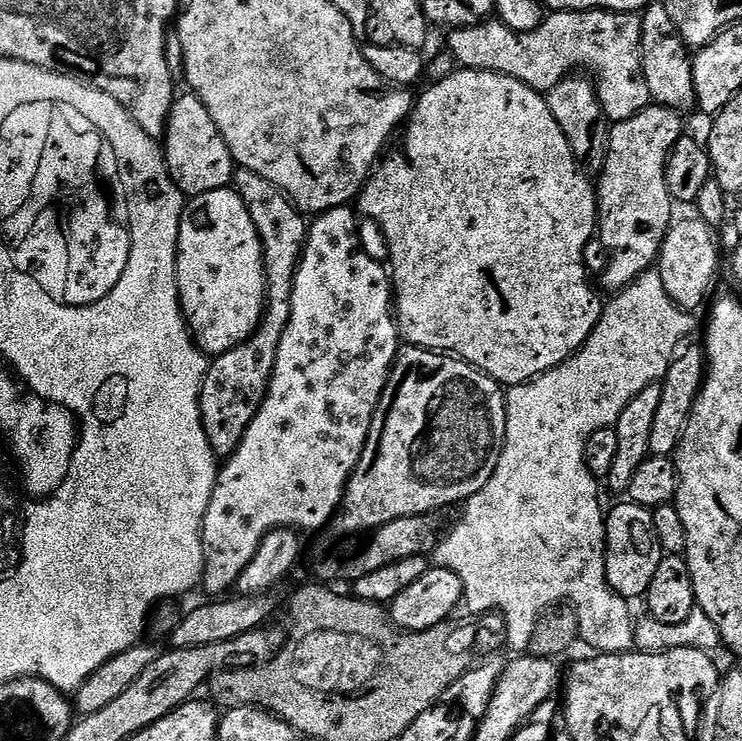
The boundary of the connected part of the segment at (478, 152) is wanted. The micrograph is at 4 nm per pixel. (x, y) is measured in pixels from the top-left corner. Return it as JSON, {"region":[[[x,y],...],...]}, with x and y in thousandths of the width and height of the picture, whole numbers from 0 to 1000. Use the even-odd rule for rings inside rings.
{"region":[[[637,92],[612,94],[605,103],[592,104],[567,130],[557,139],[554,152],[547,163],[550,179],[544,184],[544,205],[534,205],[530,211],[519,209],[508,220],[503,233],[491,247],[491,255],[485,258],[482,266],[482,286],[487,293],[503,297],[509,306],[518,312],[518,318],[523,323],[523,351],[526,358],[526,377],[531,390],[531,425],[534,441],[539,444],[539,452],[557,470],[575,470],[584,475],[594,478],[608,478],[633,491],[652,506],[668,514],[675,521],[689,521],[693,518],[708,518],[710,513],[717,513],[721,507],[728,507],[732,502],[739,502],[743,497],[751,497],[759,486],[767,486],[776,474],[782,471],[792,459],[792,452],[803,444],[803,437],[811,425],[811,405],[803,401],[803,394],[798,390],[798,383],[792,379],[792,367],[787,363],[787,333],[792,328],[799,328],[806,313],[806,293],[803,290],[803,256],[799,244],[791,243],[782,231],[783,223],[774,213],[768,202],[768,192],[763,192],[763,181],[757,181],[757,170],[747,165],[747,154],[741,154],[741,143],[737,134],[729,126],[722,124],[714,116],[698,111],[693,105],[679,103],[674,97],[642,97]]]}

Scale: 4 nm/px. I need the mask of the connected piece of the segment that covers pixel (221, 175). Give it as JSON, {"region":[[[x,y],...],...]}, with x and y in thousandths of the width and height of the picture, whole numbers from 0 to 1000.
{"region":[[[239,128],[233,134],[226,173],[218,185],[218,204],[232,243],[249,266],[283,262],[283,256],[306,254],[314,247],[315,217],[310,202],[299,181],[294,181],[288,159],[283,159],[278,143],[272,143],[272,138],[261,128]]]}

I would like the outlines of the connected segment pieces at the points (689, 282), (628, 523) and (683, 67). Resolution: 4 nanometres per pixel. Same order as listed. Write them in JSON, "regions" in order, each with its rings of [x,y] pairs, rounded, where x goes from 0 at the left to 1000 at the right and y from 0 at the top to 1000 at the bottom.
{"regions":[[[[942,294],[916,297],[912,302],[910,298],[889,333],[887,366],[892,386],[911,414],[929,424],[937,424],[947,413],[965,370],[965,321],[960,313],[961,306]]],[[[840,679],[826,691],[821,690],[814,704],[814,783],[842,810],[856,812],[872,800],[885,764],[887,735],[880,687],[867,686],[864,680]]],[[[875,4],[863,22],[863,88],[871,105],[871,116],[879,128],[879,140],[906,146],[915,154],[923,154],[938,146],[930,70],[912,47],[911,36],[894,4]]]]}

